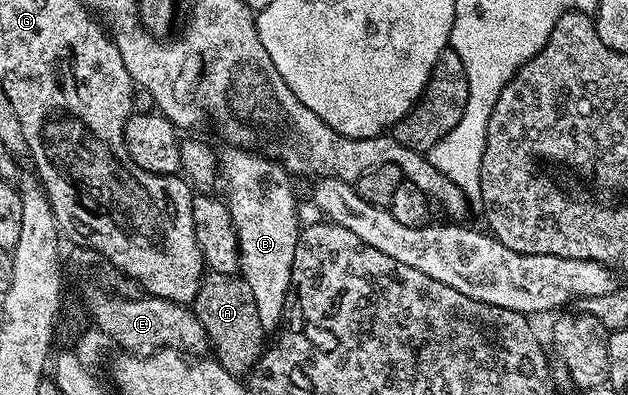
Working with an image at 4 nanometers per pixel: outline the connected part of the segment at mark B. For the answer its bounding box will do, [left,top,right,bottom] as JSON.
[221,147,301,331]

